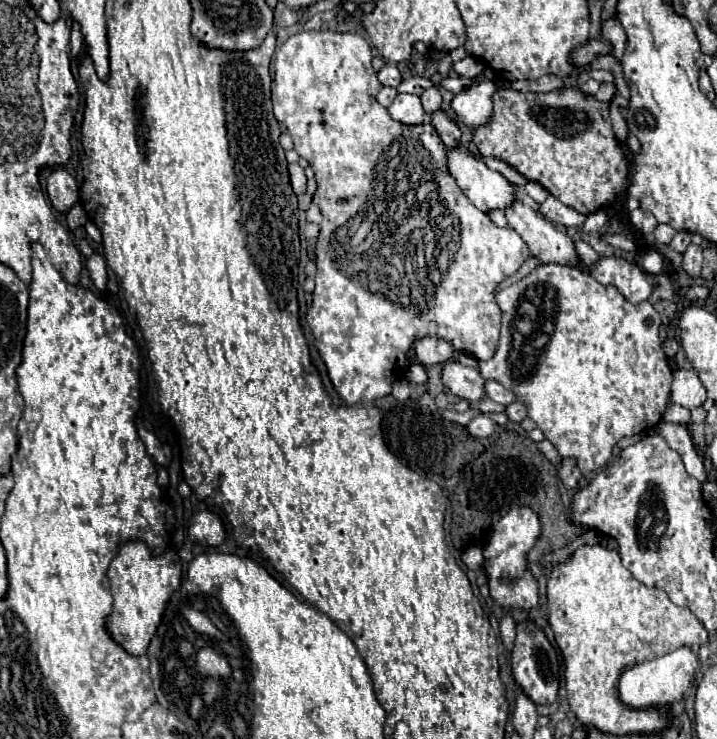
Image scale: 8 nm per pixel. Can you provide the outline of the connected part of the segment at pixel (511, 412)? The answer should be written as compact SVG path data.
M515 401L515 403L511 403L511 405L507 407L507 417L509 417L513 423L521 423L523 419L527 419L527 407L525 407L523 403Z

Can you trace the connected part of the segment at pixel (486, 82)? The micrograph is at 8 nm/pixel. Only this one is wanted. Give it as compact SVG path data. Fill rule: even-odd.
M483 79L481 85L475 85L471 89L457 93L455 99L451 101L451 107L467 127L475 129L491 117L491 111L493 111L491 95L495 93L495 89L497 87L491 79Z

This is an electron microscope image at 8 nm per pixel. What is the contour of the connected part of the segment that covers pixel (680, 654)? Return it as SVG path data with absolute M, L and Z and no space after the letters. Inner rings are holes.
M679 647L663 657L653 661L629 667L621 673L621 681L617 685L619 697L625 705L633 709L663 709L675 701L681 701L685 691L691 687L695 669L699 667L699 659L693 655L689 647Z

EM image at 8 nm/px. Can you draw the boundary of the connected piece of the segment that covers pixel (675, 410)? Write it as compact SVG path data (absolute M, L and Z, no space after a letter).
M673 403L667 407L663 419L665 419L665 421L671 421L671 423L681 423L681 425L685 425L685 423L691 421L689 411L683 409L683 407L679 407L679 405L673 405Z

